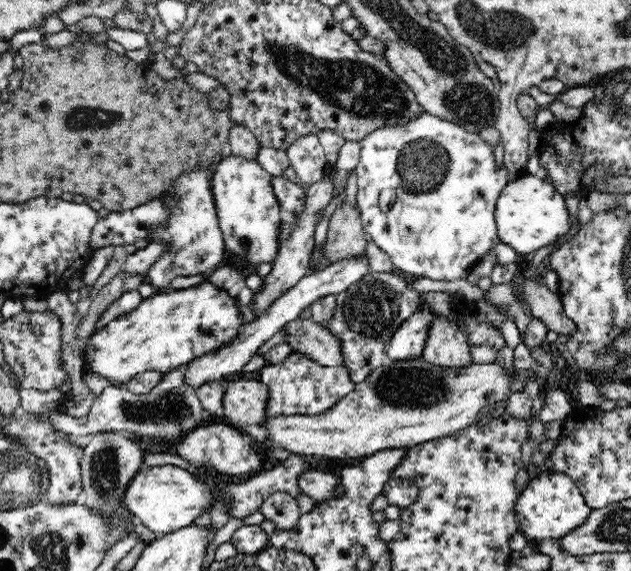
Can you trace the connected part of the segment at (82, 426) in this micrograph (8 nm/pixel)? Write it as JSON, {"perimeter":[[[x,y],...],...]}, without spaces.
{"perimeter":[[[185,365],[163,373],[163,379],[148,394],[134,394],[126,386],[105,387],[99,396],[95,395],[89,413],[82,418],[69,416],[63,409],[51,411],[45,416],[55,432],[59,430],[71,440],[76,440],[82,435],[96,434],[96,432],[120,431],[133,437],[155,436],[171,441],[202,424],[207,424],[213,417],[204,410],[197,392],[184,382],[184,371]]]}

